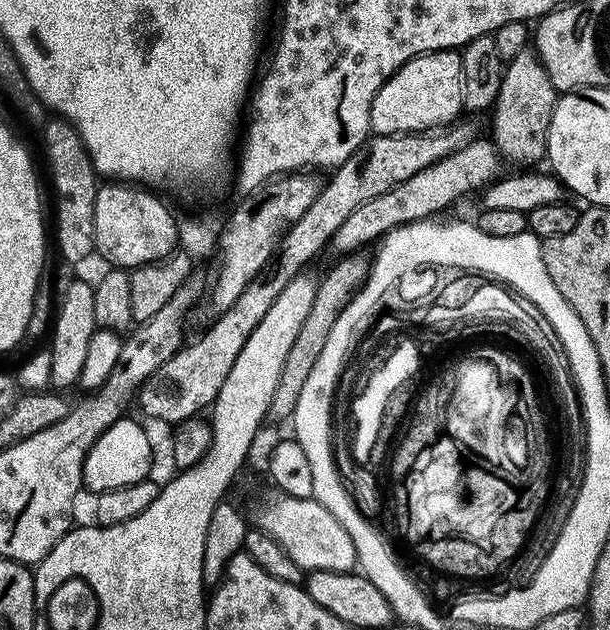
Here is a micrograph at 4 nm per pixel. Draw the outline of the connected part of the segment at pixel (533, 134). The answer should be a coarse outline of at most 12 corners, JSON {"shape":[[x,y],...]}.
{"shape":[[534,48],[506,62],[490,140],[515,167],[547,156],[557,91]]}

